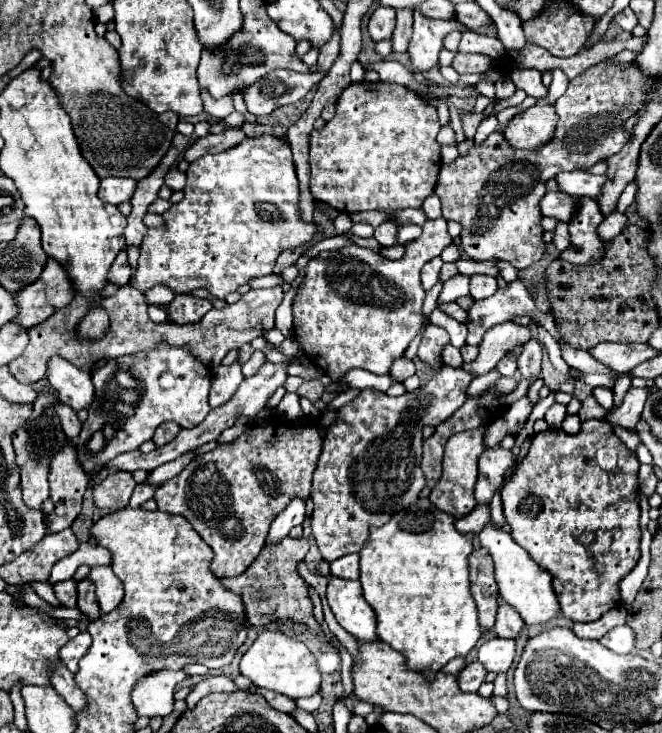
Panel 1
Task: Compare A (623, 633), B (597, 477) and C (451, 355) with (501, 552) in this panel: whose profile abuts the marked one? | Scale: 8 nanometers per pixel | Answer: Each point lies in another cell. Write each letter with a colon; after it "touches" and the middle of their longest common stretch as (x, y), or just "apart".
A: apart
B: touches (537, 565)
C: apart

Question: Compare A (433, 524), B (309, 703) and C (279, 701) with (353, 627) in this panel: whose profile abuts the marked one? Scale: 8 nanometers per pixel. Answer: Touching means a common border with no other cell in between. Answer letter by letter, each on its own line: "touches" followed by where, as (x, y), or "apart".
A: touches (369, 607)
B: apart
C: apart

